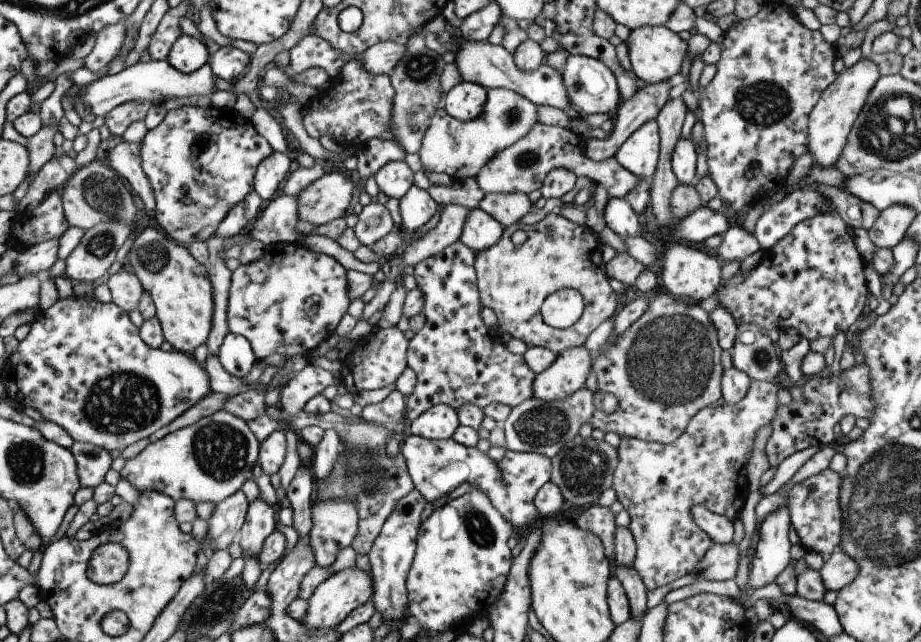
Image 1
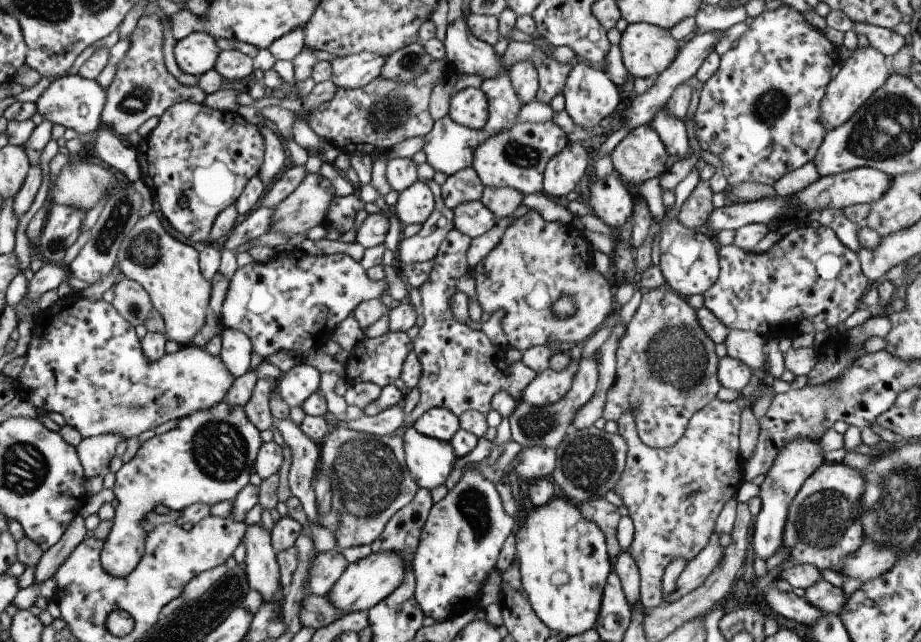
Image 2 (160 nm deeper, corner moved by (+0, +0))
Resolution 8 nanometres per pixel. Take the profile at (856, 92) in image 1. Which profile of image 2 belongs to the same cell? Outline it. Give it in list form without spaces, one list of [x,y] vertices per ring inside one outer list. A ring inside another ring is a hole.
[[[870,45],[852,50],[851,55],[841,63],[835,78],[827,83],[820,102],[820,123],[826,132],[842,125],[885,82],[891,74],[889,62],[889,56]]]

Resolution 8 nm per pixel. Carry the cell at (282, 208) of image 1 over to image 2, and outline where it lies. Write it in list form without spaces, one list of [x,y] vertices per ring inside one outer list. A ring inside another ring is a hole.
[[[258,206],[249,212],[241,222],[237,222],[230,228],[227,239],[219,250],[236,249],[246,241],[250,241],[261,233],[269,231],[272,208]]]

